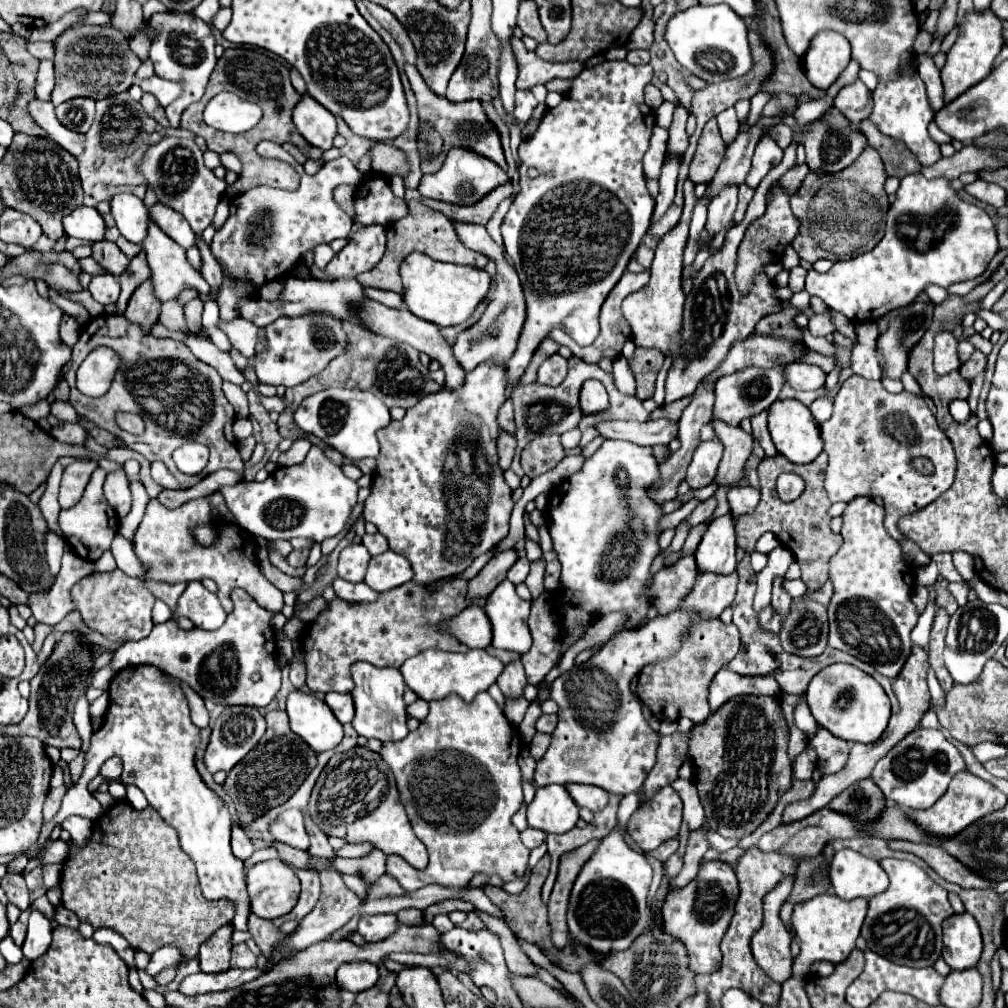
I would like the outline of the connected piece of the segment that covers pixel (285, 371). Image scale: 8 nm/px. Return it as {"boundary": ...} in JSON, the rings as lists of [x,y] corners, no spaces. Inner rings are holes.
{"boundary":[[[308,313],[302,317],[278,317],[264,329],[264,333],[268,339],[268,349],[264,351],[264,355],[256,355],[252,365],[256,369],[258,383],[266,385],[298,385],[320,373],[328,365],[328,361],[344,353],[346,347],[346,335],[340,327],[340,321],[328,315]]]}

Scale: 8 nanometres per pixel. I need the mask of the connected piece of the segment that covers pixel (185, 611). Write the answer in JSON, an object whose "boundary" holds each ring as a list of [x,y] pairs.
{"boundary":[[[200,581],[188,583],[186,591],[178,599],[178,615],[188,617],[200,629],[216,629],[224,623],[224,609],[216,593],[210,593]]]}

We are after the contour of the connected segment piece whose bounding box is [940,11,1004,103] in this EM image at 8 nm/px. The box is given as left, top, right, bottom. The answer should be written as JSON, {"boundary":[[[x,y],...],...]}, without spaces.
{"boundary":[[[992,11],[966,15],[964,21],[960,23],[958,39],[952,45],[952,49],[948,51],[946,65],[940,71],[940,75],[942,75],[942,87],[944,87],[944,101],[946,103],[954,101],[964,91],[968,91],[972,85],[976,85],[978,81],[982,81],[992,71],[994,59],[1000,53],[1002,45],[1004,45],[1002,21]]]}

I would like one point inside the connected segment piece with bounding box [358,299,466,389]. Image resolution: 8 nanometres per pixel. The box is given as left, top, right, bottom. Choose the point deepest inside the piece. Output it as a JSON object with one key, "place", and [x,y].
{"place":[400,324]}

